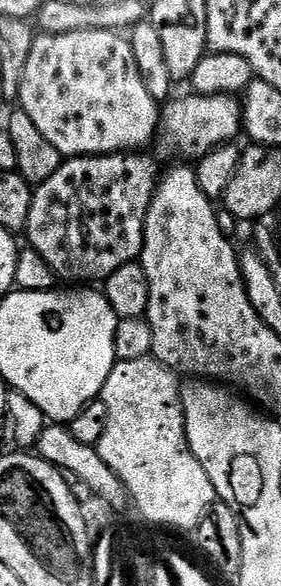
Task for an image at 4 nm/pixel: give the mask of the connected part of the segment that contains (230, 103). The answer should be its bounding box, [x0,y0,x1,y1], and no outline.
[160,94,243,163]

